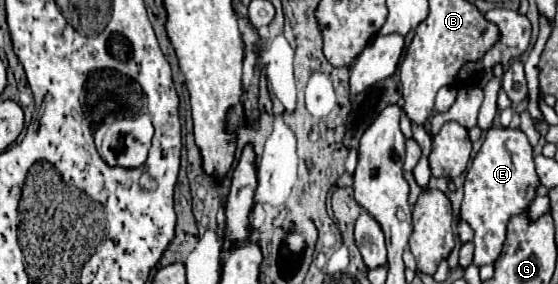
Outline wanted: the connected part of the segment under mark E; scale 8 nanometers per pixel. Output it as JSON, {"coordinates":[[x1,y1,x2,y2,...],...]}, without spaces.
{"coordinates":[[493,125,485,135,479,153,475,155,463,185,465,197,461,203,461,219,467,221,475,231,473,265,481,267,493,265,497,261,503,249,509,219,529,209,539,185,541,183,535,173,533,149,527,135,521,129]]}

